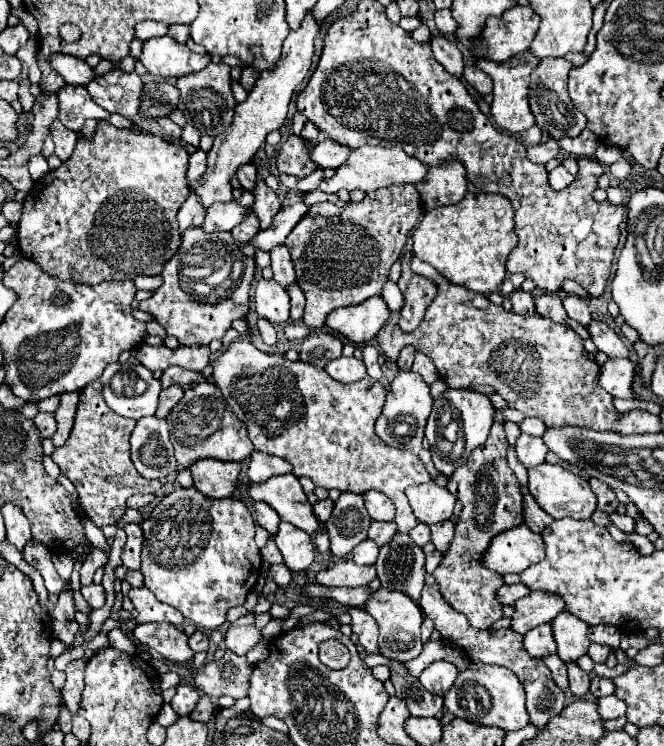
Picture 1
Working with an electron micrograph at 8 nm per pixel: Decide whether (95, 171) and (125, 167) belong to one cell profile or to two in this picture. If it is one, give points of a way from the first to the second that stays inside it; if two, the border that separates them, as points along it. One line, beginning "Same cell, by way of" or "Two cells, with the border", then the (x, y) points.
Same cell, by way of (110, 164)

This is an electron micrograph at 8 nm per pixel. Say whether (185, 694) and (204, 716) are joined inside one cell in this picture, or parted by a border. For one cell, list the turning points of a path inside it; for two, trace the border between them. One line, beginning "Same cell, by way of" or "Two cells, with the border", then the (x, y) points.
Two cells, with the border (190, 715), (193, 712), (193, 709), (196, 707), (196, 704), (200, 699), (201, 693)

